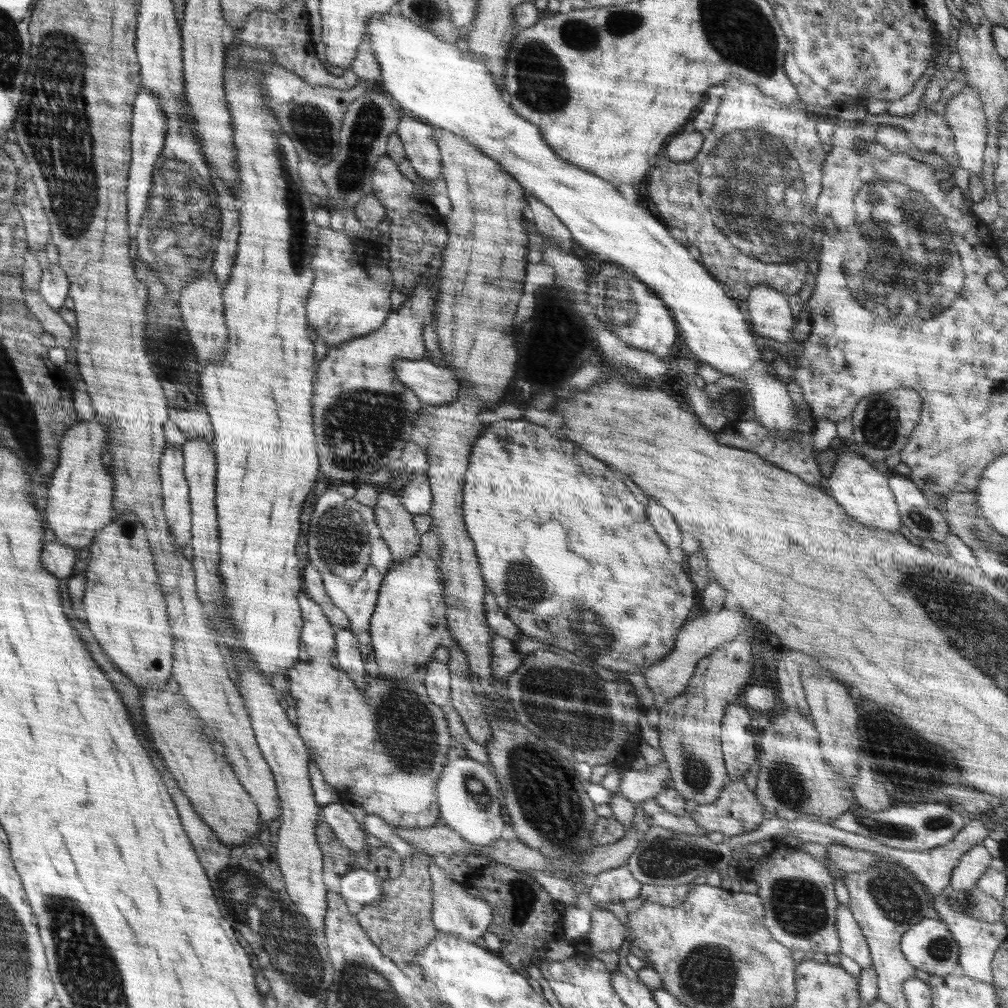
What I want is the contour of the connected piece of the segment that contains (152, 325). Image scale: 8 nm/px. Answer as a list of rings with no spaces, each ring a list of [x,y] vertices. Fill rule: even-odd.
[[[138,256],[134,258],[134,268],[136,276],[147,286],[146,354],[151,360],[153,371],[160,377],[168,404],[181,409],[198,408],[196,392],[200,386],[198,386],[198,372],[196,372],[197,352],[190,340],[189,330],[178,312],[179,300],[170,294],[159,276]]]

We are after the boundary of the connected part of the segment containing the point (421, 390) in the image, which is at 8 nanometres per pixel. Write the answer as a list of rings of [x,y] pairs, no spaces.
[[[430,359],[398,360],[398,376],[402,384],[408,384],[424,404],[450,404],[461,392],[461,382],[446,367],[434,364]]]

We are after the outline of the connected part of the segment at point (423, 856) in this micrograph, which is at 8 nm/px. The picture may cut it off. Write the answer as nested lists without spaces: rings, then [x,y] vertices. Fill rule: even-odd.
[[[415,848],[415,852],[403,859],[400,876],[380,879],[382,896],[377,903],[365,904],[356,919],[381,952],[402,968],[417,962],[417,955],[436,937],[437,928],[431,919],[433,909],[430,854]]]

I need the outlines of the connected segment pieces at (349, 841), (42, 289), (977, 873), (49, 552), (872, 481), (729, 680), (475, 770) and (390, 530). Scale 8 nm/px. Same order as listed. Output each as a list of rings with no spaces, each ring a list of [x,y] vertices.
[[[340,803],[326,804],[322,807],[322,818],[324,818],[324,823],[332,827],[336,838],[339,838],[344,846],[358,852],[368,850],[366,832],[358,826],[353,814],[346,811]]]
[[[48,263],[48,268],[43,270],[38,291],[48,306],[54,312],[59,312],[68,296],[69,286],[70,281],[60,264]]]
[[[983,843],[974,845],[960,858],[960,862],[952,871],[948,886],[954,890],[968,890],[976,887],[976,881],[988,870],[992,858]]]
[[[49,537],[46,547],[43,548],[42,566],[55,577],[67,579],[73,574],[78,553],[79,550],[70,548],[62,541],[56,541]]]
[[[853,445],[844,448],[844,452],[838,456],[833,473],[827,479],[826,490],[838,505],[864,526],[888,532],[900,532],[901,518],[889,487],[888,476],[872,467],[870,460],[864,458]]]
[[[738,638],[727,642],[724,646],[719,646],[716,651],[702,658],[702,661],[696,665],[696,671],[691,676],[684,693],[675,699],[661,701],[658,712],[660,750],[671,772],[671,784],[684,799],[693,799],[700,807],[714,803],[724,789],[724,785],[730,781],[721,749],[722,720],[726,714],[726,707],[730,704],[740,704],[744,690],[754,683],[751,678],[754,668],[751,645],[751,640]]]
[[[458,756],[445,767],[437,786],[438,806],[444,824],[452,827],[464,840],[473,844],[467,854],[452,854],[452,860],[458,865],[464,865],[468,855],[479,855],[479,850],[496,843],[504,832],[504,820],[500,813],[501,805],[498,800],[498,782],[496,775],[492,778],[490,770],[479,761],[468,756]]]
[[[390,488],[379,492],[373,507],[374,512],[377,512],[381,535],[392,550],[393,562],[405,561],[418,554],[420,534],[414,528],[412,513],[406,510],[399,492]]]

